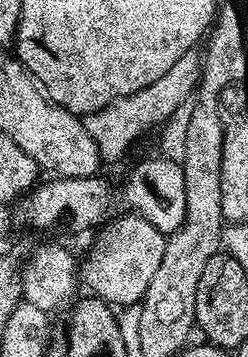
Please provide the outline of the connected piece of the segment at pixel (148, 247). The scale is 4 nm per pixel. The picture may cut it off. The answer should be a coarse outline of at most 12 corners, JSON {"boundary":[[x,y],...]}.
{"boundary":[[123,212],[80,261],[111,307],[141,302],[166,237]]}

